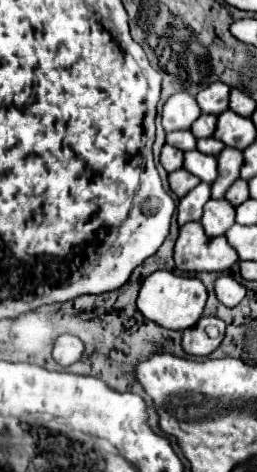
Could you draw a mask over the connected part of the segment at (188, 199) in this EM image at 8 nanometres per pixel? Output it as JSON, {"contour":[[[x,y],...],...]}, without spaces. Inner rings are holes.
{"contour":[[[200,183],[178,203],[178,225],[182,227],[188,221],[198,221],[202,217],[202,207],[210,199],[210,185]]]}

